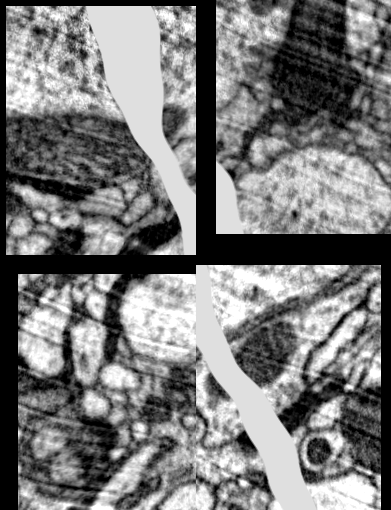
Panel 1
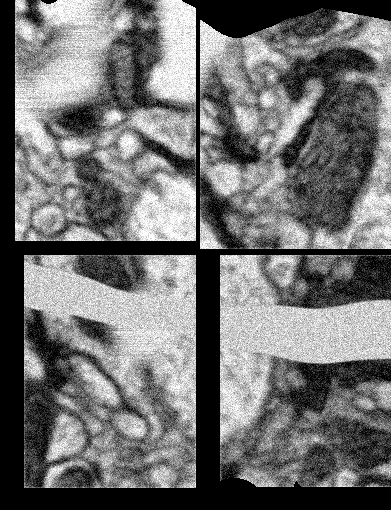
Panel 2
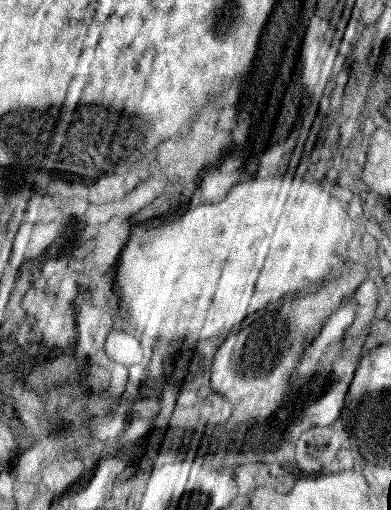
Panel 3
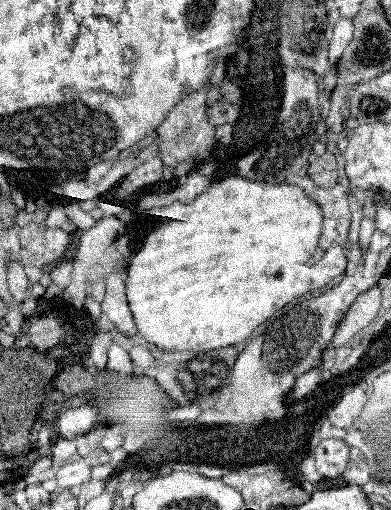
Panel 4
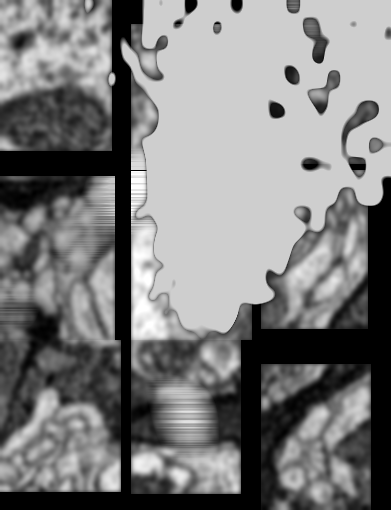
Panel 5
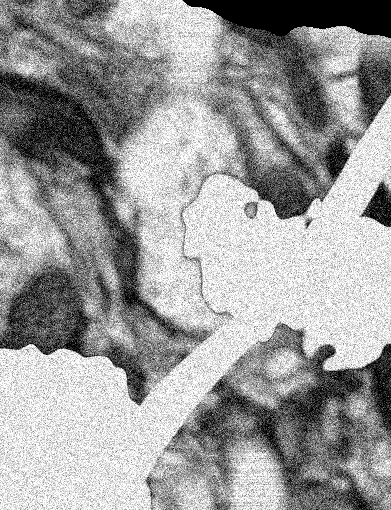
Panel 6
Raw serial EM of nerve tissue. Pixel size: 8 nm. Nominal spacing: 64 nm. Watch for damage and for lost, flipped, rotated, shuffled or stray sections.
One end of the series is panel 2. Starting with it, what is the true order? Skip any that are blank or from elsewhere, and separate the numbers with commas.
2, 1, 3, 6, 4, 5

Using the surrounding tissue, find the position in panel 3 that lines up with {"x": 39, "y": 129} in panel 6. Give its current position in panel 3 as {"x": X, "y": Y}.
{"x": 264, "y": 91}

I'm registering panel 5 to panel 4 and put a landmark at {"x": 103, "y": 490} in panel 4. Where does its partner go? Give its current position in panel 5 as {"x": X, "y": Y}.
{"x": 76, "y": 466}

